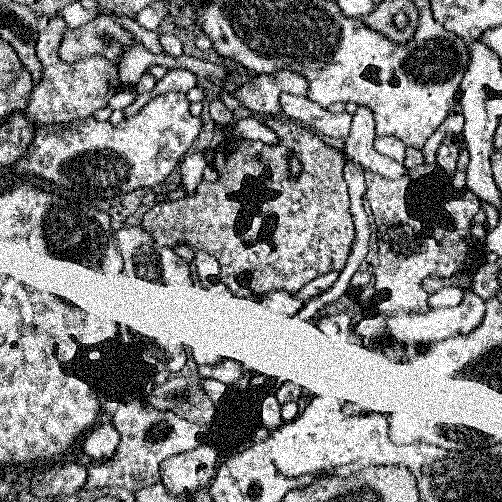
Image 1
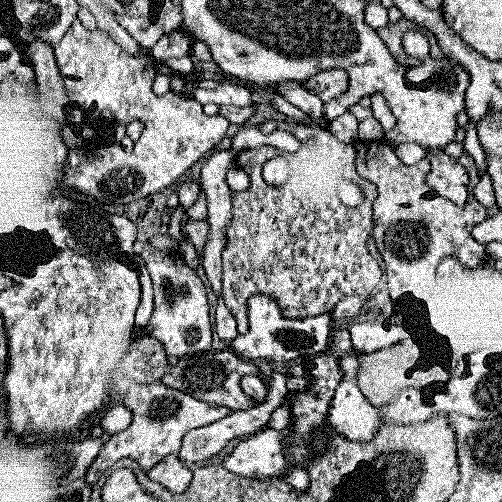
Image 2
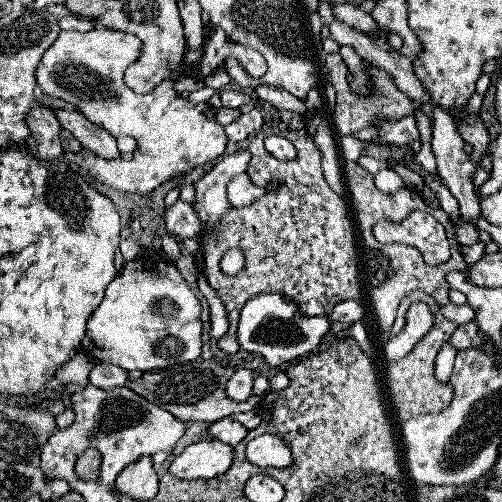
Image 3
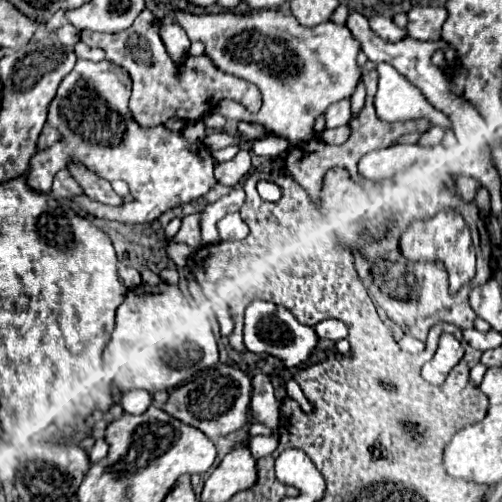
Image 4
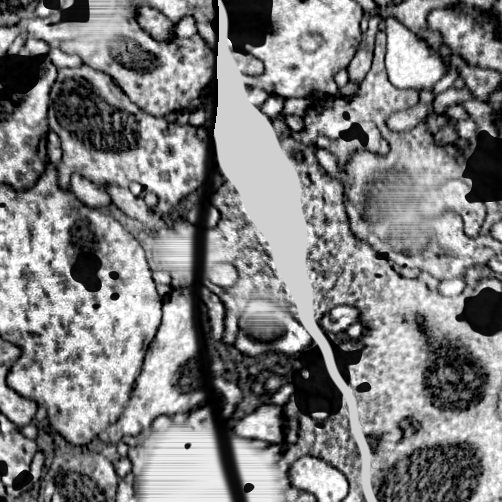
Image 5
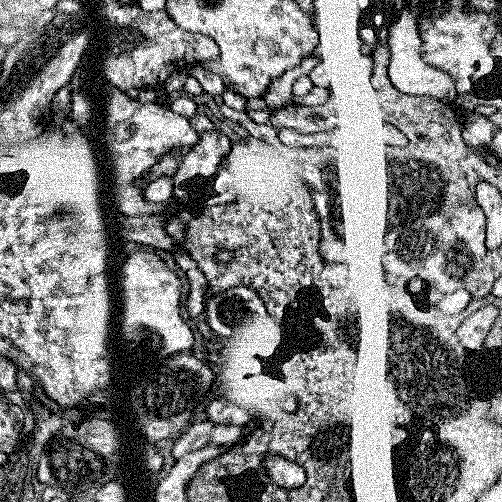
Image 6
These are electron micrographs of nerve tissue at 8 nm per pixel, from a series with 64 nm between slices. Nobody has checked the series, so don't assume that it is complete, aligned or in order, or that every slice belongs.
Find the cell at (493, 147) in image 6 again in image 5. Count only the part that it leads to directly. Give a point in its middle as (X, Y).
(468, 128)

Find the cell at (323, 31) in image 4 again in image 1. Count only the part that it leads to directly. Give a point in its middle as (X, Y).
(278, 24)

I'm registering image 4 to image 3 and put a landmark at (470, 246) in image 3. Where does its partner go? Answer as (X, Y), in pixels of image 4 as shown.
(494, 254)

